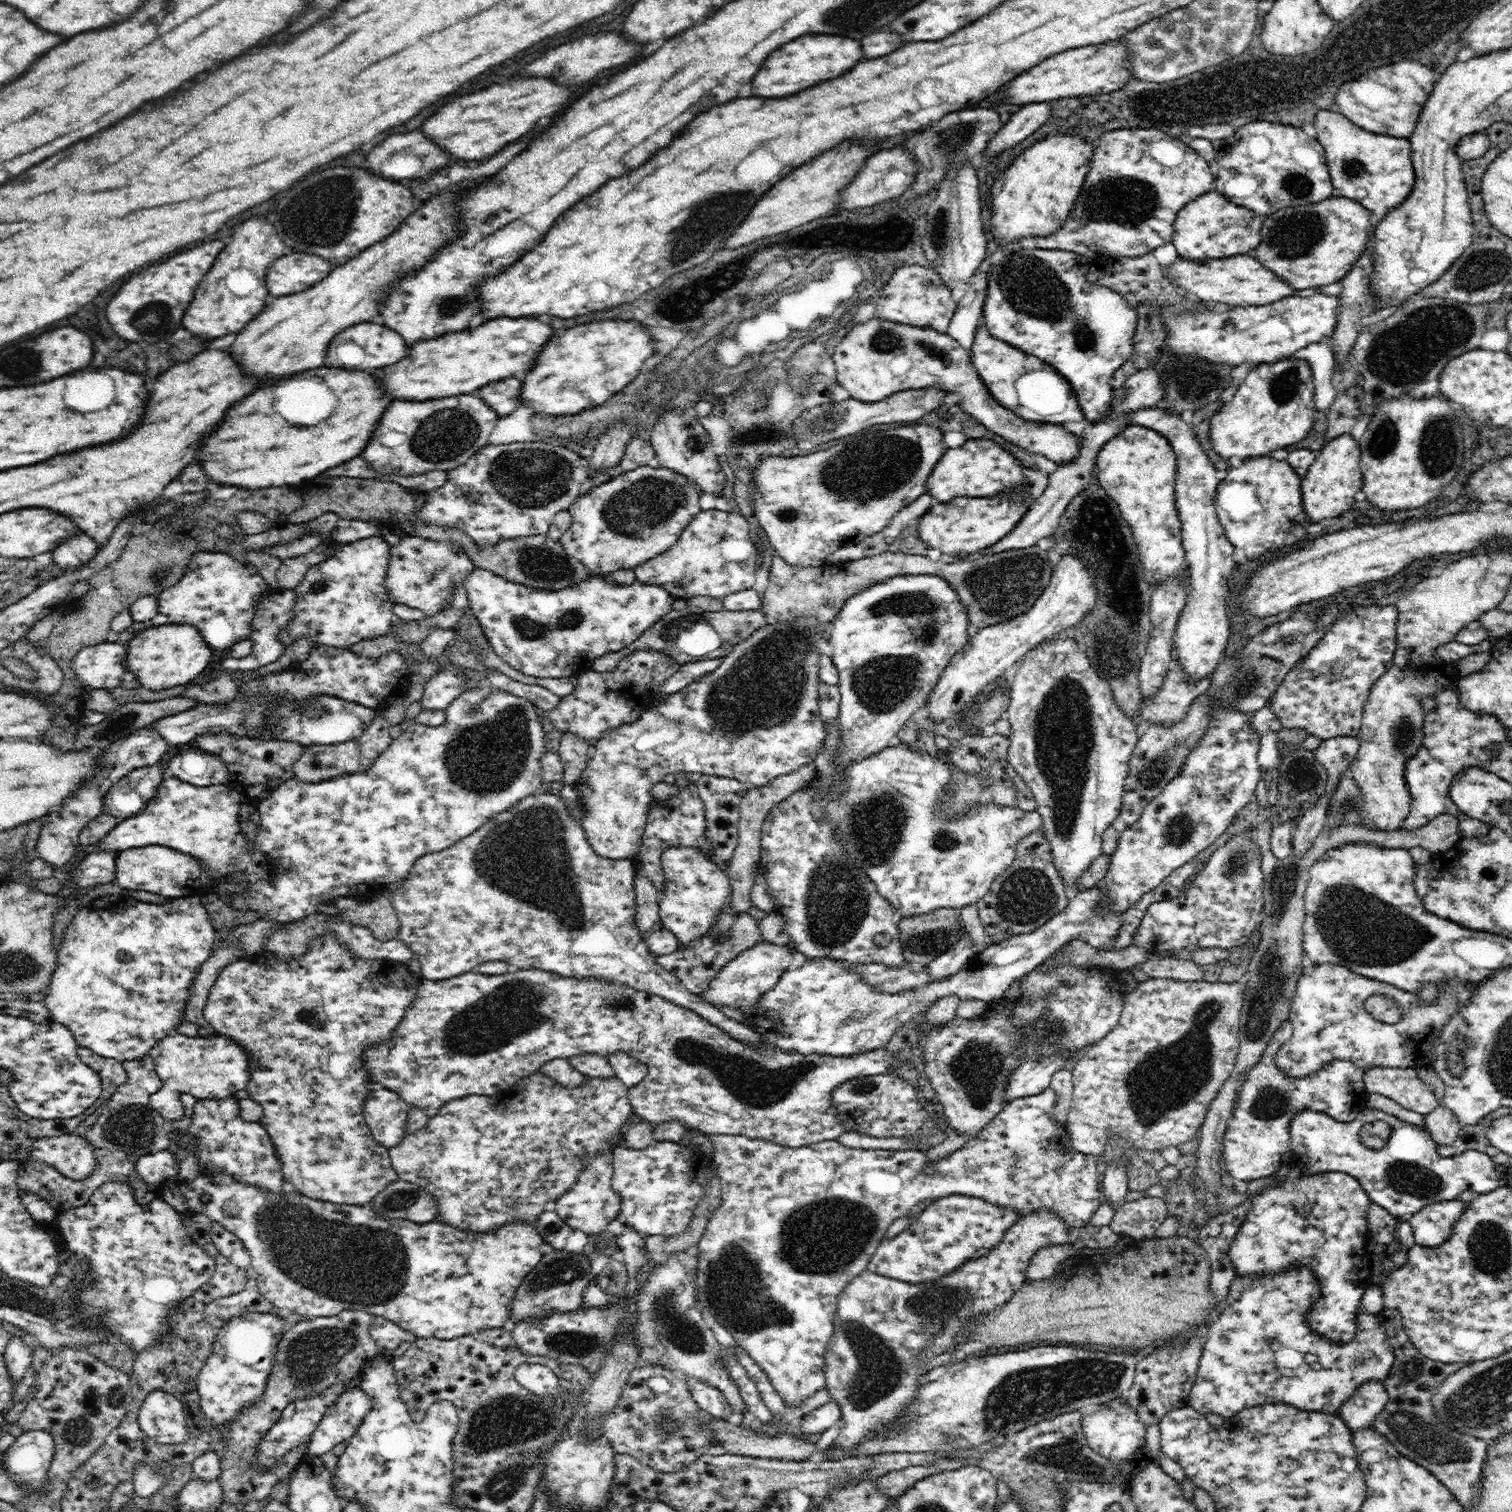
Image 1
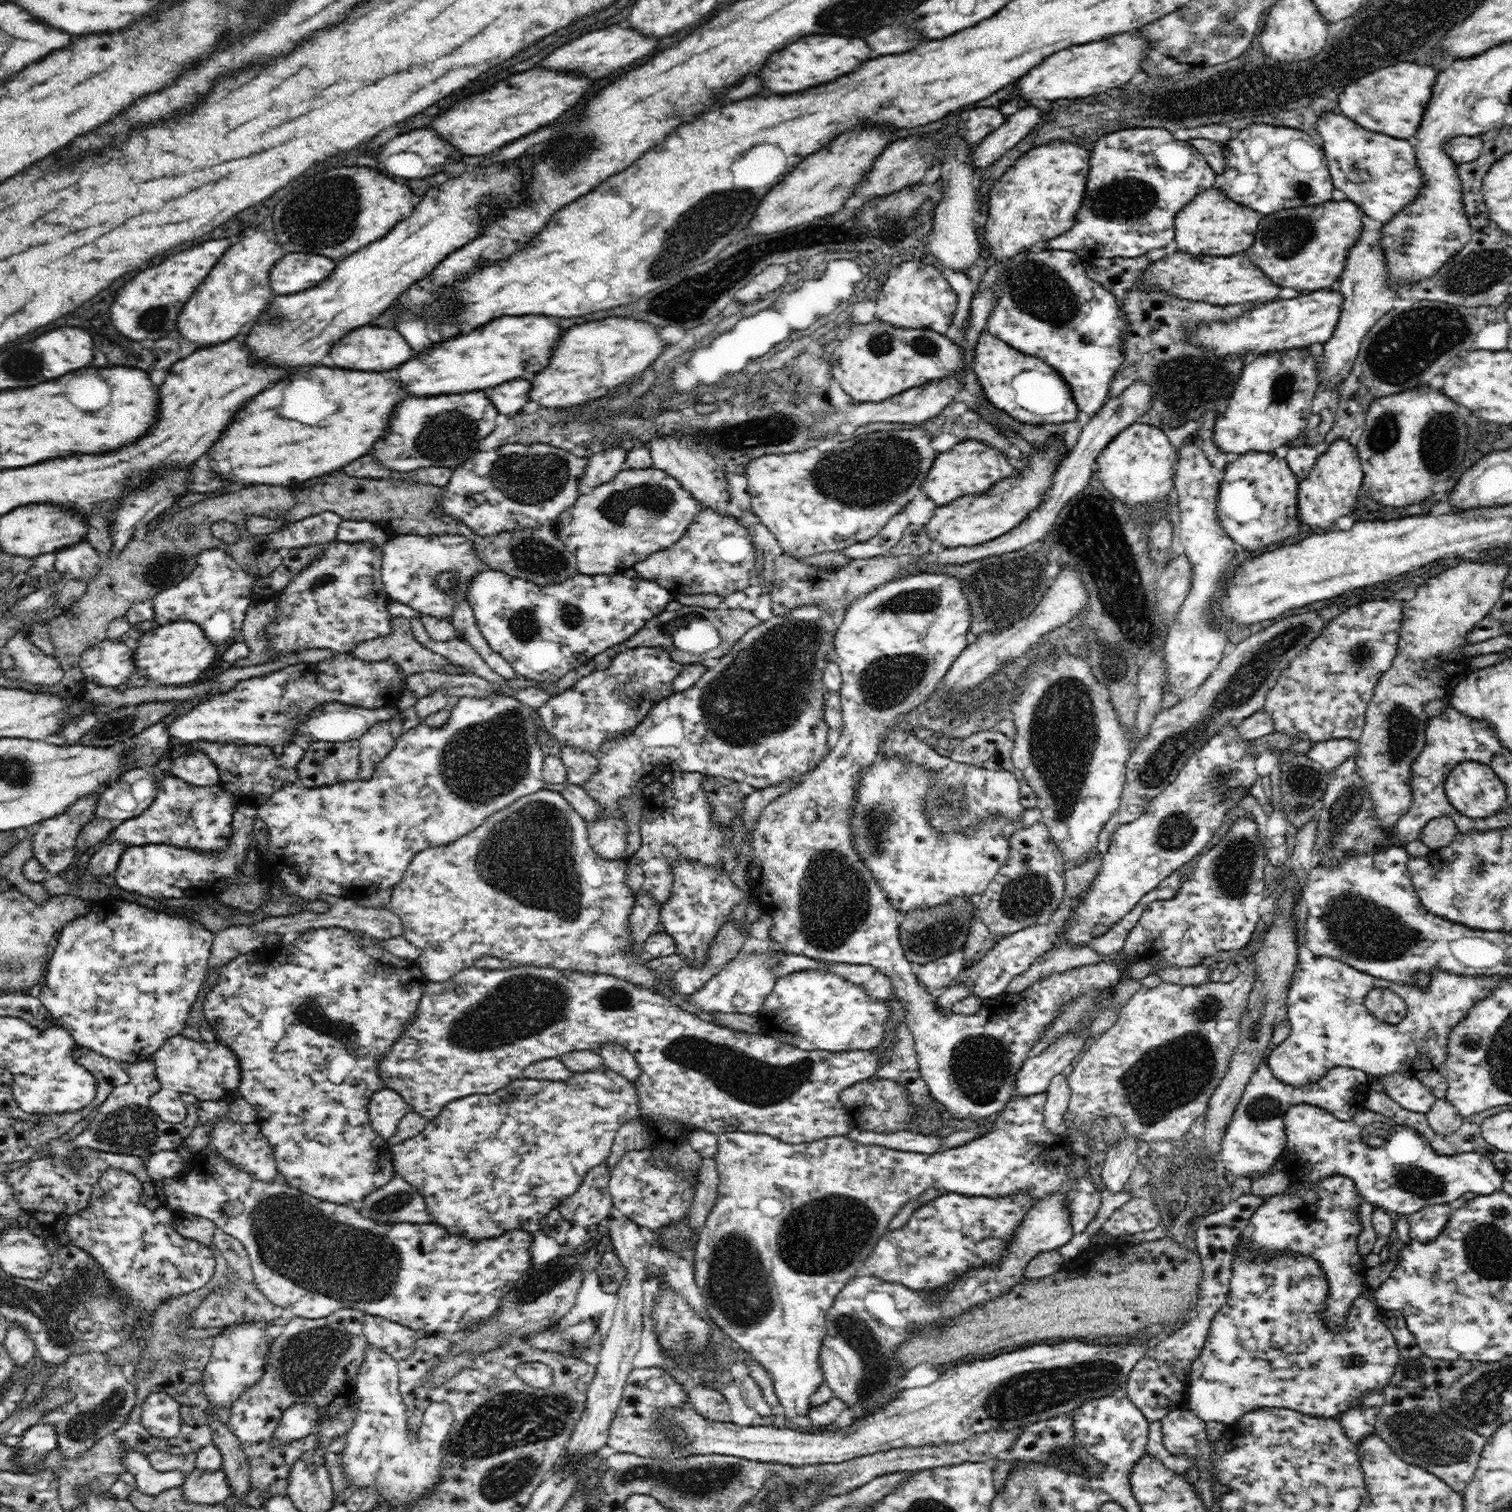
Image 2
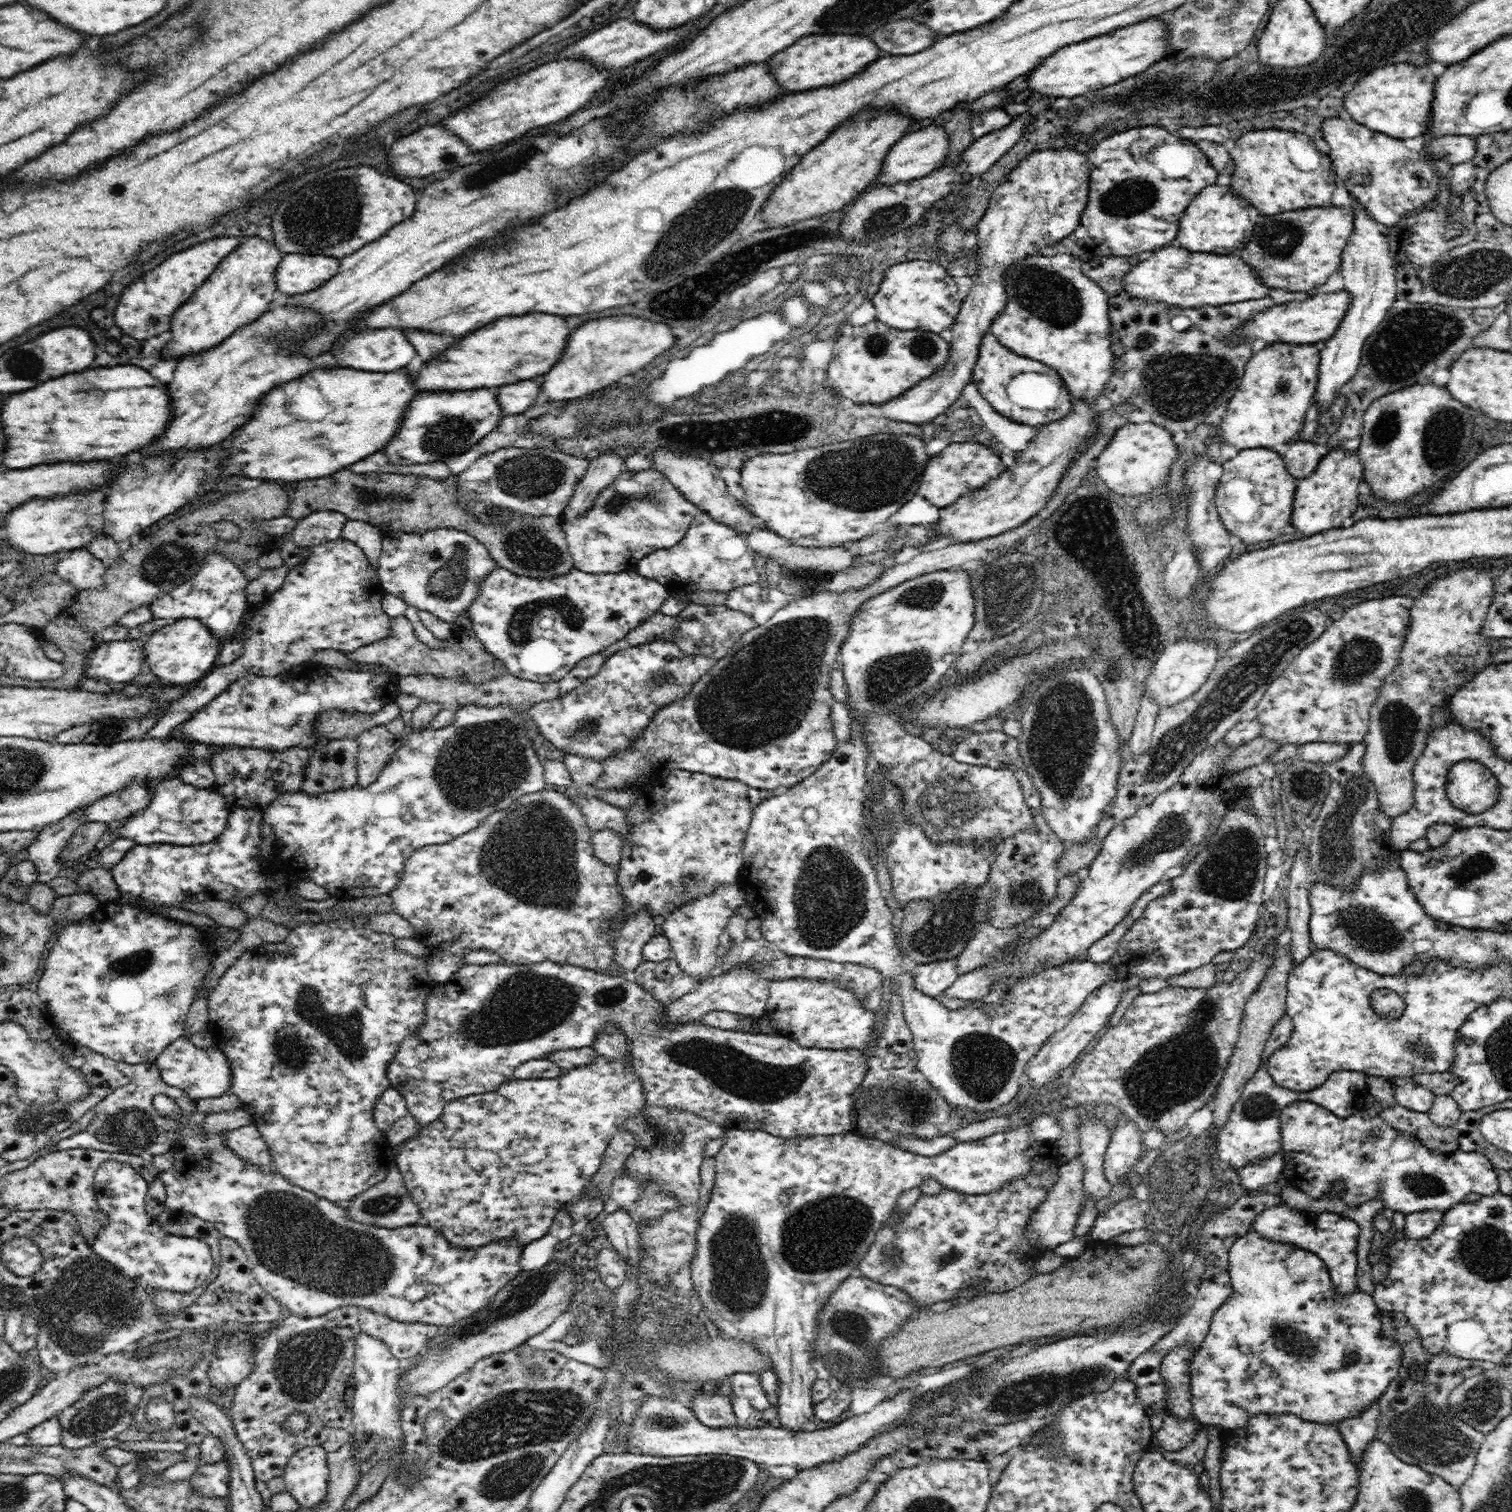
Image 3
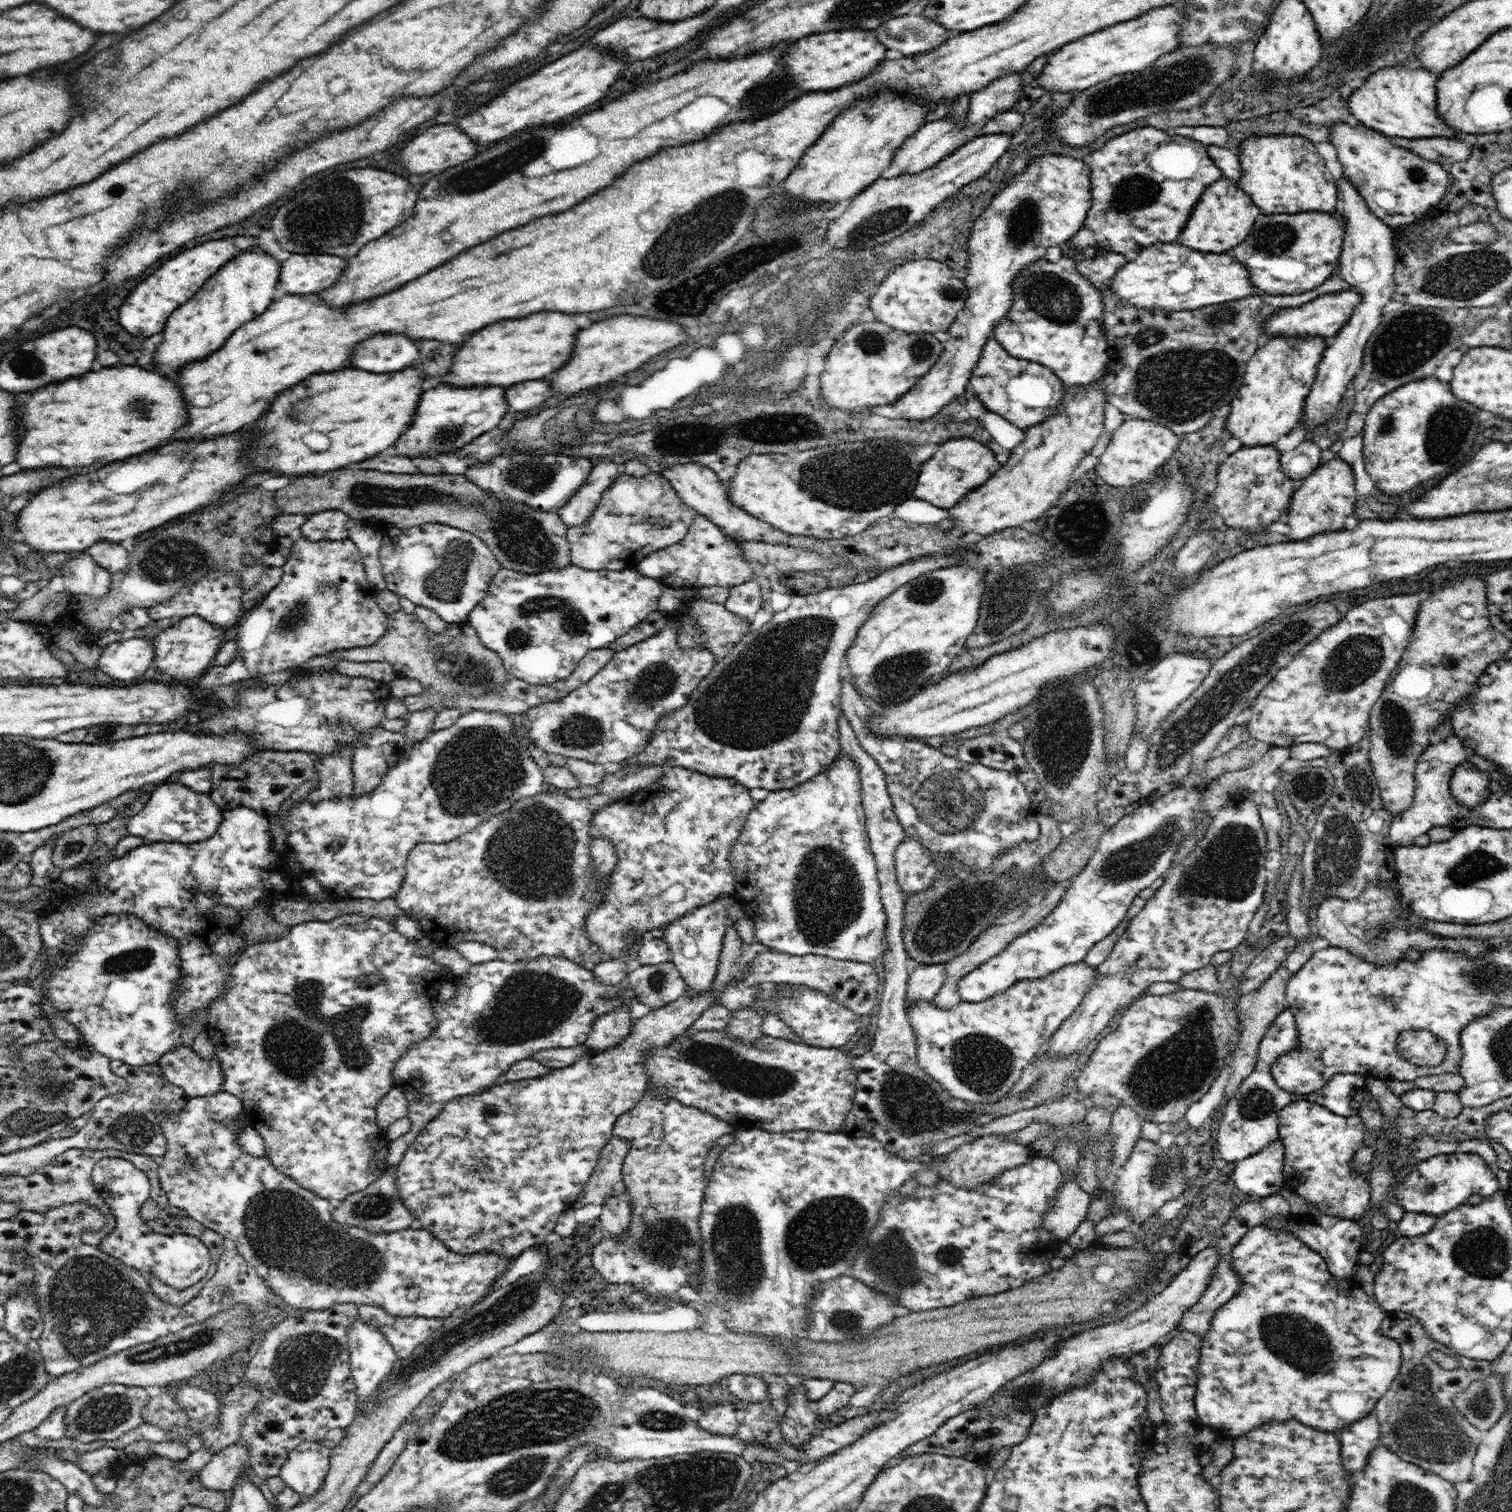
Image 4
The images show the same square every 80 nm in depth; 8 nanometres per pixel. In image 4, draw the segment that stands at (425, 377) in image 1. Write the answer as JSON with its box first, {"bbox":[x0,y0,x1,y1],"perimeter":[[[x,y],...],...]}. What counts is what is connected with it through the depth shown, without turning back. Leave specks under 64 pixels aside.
{"bbox":[440,312,578,388],"perimeter":[[[538,312],[520,320],[502,320],[496,324],[490,324],[484,330],[476,332],[470,340],[464,340],[464,344],[454,354],[450,372],[440,380],[452,386],[470,388],[470,386],[510,386],[524,380],[544,378],[568,362],[568,356],[572,354],[572,348],[574,348],[576,332],[578,332],[578,326],[574,318],[570,314],[560,314],[560,312]]]}

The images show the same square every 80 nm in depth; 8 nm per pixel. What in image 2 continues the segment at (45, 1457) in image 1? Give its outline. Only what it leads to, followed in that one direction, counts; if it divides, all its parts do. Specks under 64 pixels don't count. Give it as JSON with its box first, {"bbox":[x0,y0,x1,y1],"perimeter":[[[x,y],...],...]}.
{"bbox":[15,1422,58,1475],"perimeter":[[[38,1422],[31,1426],[16,1446],[18,1451],[15,1452],[15,1458],[20,1466],[20,1473],[34,1475],[43,1471],[46,1454],[57,1448],[58,1442],[58,1435],[52,1424]]]}

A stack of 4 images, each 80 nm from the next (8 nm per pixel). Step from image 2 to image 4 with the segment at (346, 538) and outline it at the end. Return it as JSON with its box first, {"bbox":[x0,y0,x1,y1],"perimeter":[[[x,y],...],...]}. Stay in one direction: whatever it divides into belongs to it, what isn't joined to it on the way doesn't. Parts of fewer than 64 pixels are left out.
{"bbox":[349,522,387,590],"perimeter":[[[356,522],[354,528],[350,528],[349,540],[352,540],[362,555],[362,562],[366,572],[366,579],[376,590],[387,588],[384,583],[383,567],[380,562],[380,546],[382,545],[383,534],[375,530],[375,527]]]}

